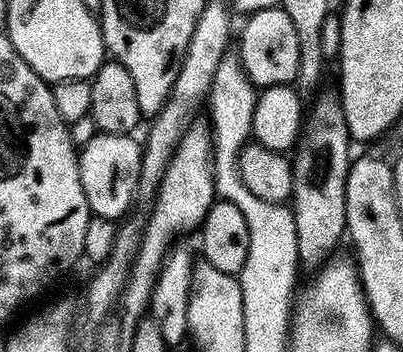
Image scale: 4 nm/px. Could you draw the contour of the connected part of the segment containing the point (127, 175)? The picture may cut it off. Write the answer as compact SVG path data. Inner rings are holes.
M100 132L79 149L80 177L82 190L86 194L88 210L92 216L119 221L124 211L137 197L136 186L140 181L140 153L142 144L135 135L110 134Z

